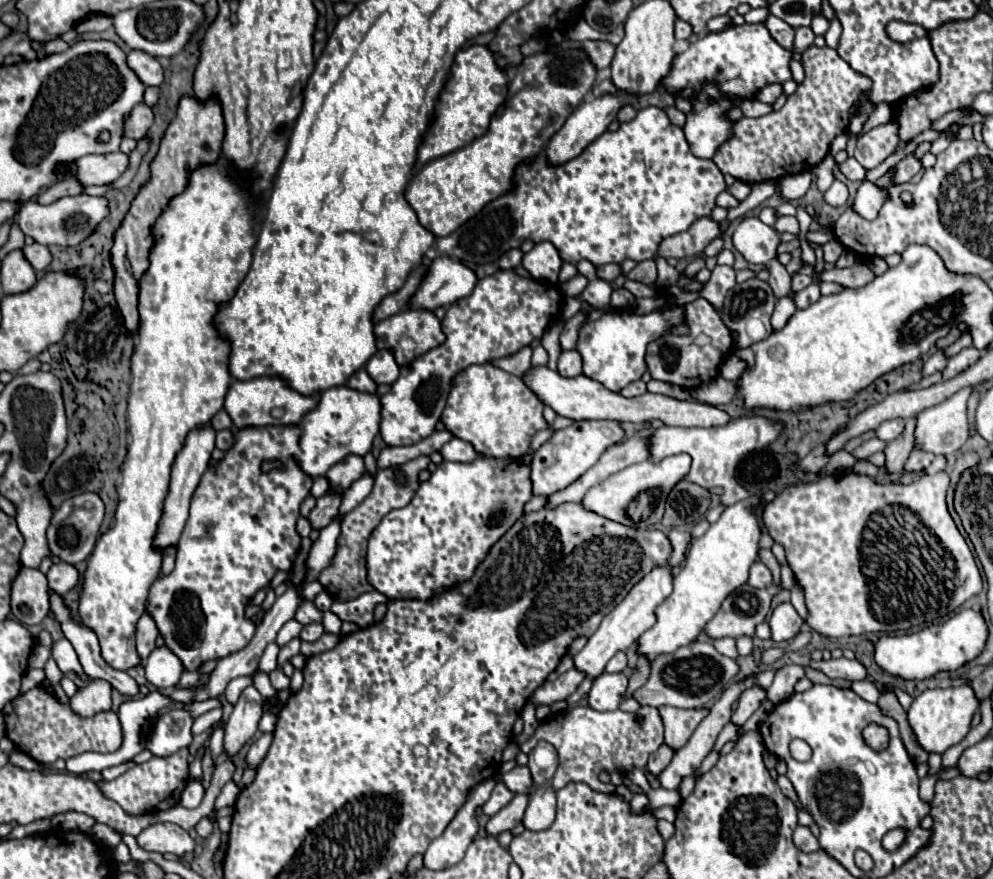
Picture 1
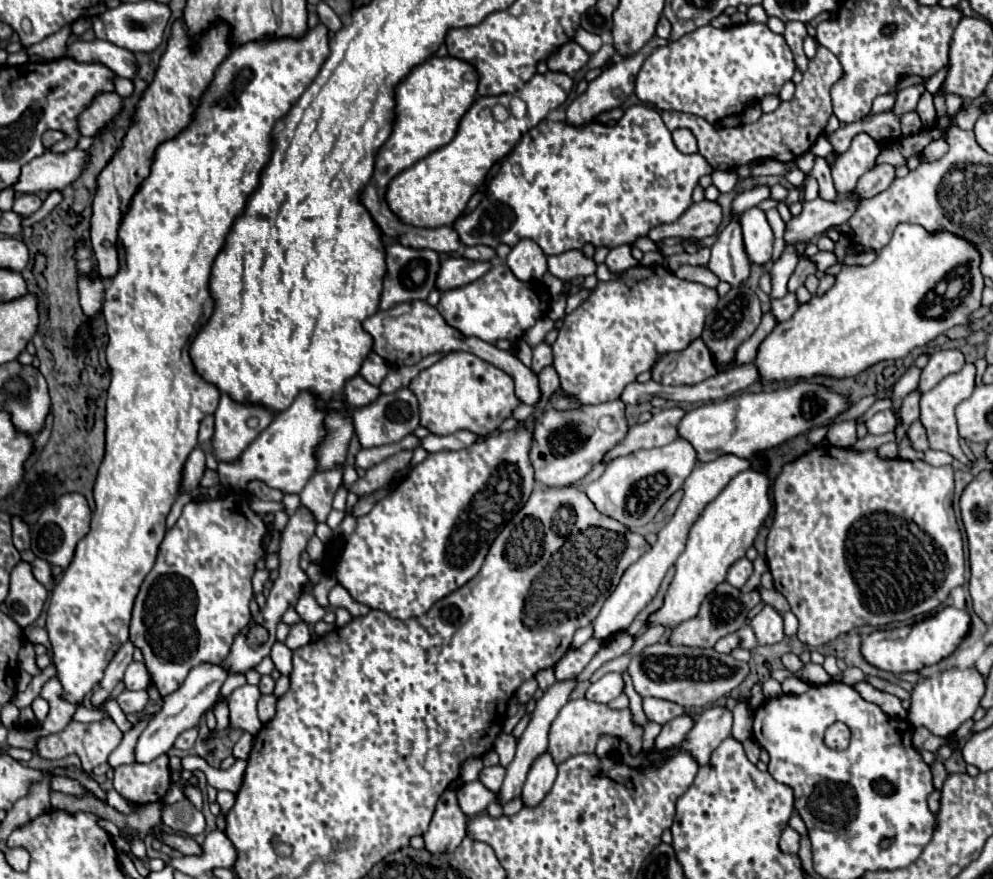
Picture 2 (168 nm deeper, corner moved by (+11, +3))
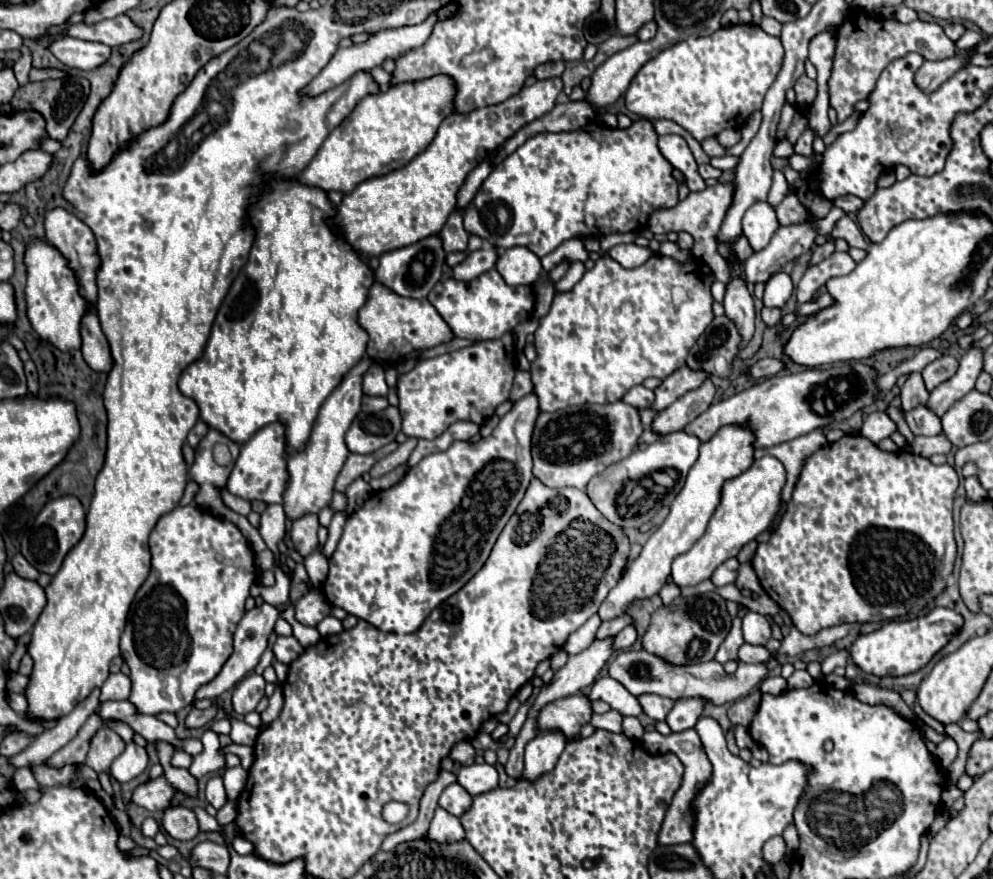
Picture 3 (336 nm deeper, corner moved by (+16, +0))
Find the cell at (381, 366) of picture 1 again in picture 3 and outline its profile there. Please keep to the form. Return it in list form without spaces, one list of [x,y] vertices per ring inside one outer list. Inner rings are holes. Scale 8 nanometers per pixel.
[[[372,364],[368,368],[368,374],[364,374],[364,394],[366,396],[388,396],[384,370],[378,364]]]

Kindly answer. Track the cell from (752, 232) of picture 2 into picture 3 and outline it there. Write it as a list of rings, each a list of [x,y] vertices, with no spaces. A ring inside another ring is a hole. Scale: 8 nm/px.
[[[756,202],[752,204],[742,220],[742,230],[744,236],[750,240],[752,248],[758,252],[764,246],[768,246],[770,238],[774,236],[774,232],[780,228],[778,218],[774,208],[768,202]]]

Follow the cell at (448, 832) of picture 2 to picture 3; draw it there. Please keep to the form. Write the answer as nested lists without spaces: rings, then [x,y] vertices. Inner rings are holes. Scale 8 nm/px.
[[[436,808],[436,814],[430,822],[428,838],[436,842],[458,842],[464,838],[464,828],[456,816],[448,814],[444,808]]]

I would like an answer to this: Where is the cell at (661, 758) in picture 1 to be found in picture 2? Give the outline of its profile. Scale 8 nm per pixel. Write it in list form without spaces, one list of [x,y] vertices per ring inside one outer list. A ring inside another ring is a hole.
[[[683,715],[665,723],[661,733],[655,737],[655,745],[653,745],[655,751],[677,747],[685,739],[685,735],[691,731],[691,727],[693,727],[693,719],[689,719],[689,715]]]

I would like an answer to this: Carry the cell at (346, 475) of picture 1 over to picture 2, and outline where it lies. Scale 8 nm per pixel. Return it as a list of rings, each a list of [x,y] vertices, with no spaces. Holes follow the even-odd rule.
[[[335,465],[329,471],[317,471],[301,491],[301,503],[315,515],[317,521],[327,519],[333,495],[341,483],[343,483],[343,465]]]

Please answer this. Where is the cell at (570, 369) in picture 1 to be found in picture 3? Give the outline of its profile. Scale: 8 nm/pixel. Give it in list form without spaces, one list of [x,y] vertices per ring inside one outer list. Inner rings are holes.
[[[532,394],[524,396],[520,402],[516,402],[512,406],[512,410],[500,418],[498,426],[494,428],[494,432],[488,438],[482,438],[478,444],[468,444],[468,442],[454,442],[448,450],[438,452],[438,454],[430,454],[426,458],[422,458],[416,466],[412,466],[406,476],[392,488],[388,490],[378,490],[372,492],[370,498],[348,516],[346,526],[344,526],[344,534],[338,542],[336,552],[330,558],[330,572],[326,582],[322,584],[322,594],[328,598],[328,602],[336,608],[346,610],[348,614],[354,614],[356,618],[362,618],[366,622],[370,622],[372,626],[384,630],[384,632],[396,632],[396,634],[412,634],[416,632],[422,622],[428,618],[428,614],[446,598],[450,598],[452,594],[456,594],[488,560],[488,554],[496,542],[496,538],[500,536],[502,528],[506,526],[506,522],[510,520],[510,516],[514,514],[516,506],[520,504],[520,500],[524,498],[524,492],[532,480],[532,456],[530,456],[530,438],[532,438],[532,430],[534,430],[534,422],[538,418],[540,410],[536,410],[536,398],[532,398]]]

